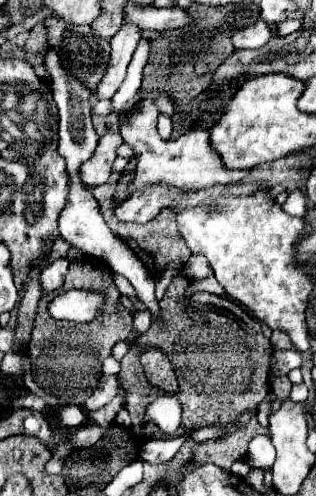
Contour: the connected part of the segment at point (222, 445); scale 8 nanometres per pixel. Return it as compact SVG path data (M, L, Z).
M253 416L249 426L245 430L239 432L227 432L225 436L217 438L217 440L207 440L203 444L199 444L193 452L193 462L195 464L215 464L223 470L229 472L231 464L239 458L245 456L247 452L247 442L255 436L255 434L269 434L267 428L263 428L257 418Z

